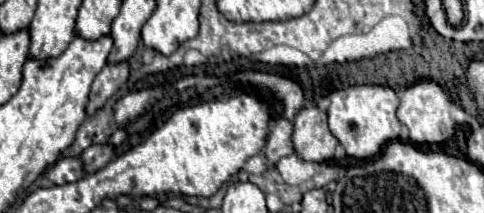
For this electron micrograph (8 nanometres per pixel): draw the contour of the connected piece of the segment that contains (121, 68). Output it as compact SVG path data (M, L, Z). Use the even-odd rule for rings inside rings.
M129 62L107 64L91 86L87 112L93 116L127 82L127 78L129 78Z

